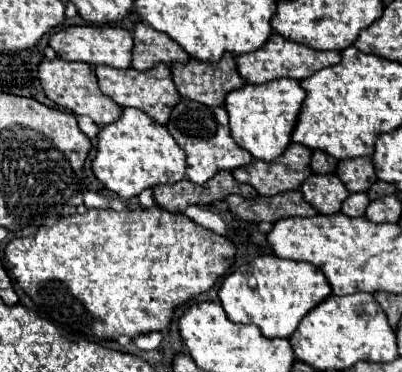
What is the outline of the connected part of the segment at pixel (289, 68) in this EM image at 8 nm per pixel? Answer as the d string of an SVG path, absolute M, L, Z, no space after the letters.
M271 35L271 39L265 43L265 47L253 51L253 53L245 53L237 57L237 69L239 75L247 81L247 83L267 83L273 79L281 79L281 77L291 77L297 81L307 79L309 75L313 75L315 71L327 67L327 65L337 65L341 61L341 53L339 51L317 51L317 49L309 49L301 43L293 43L283 39L281 35Z

